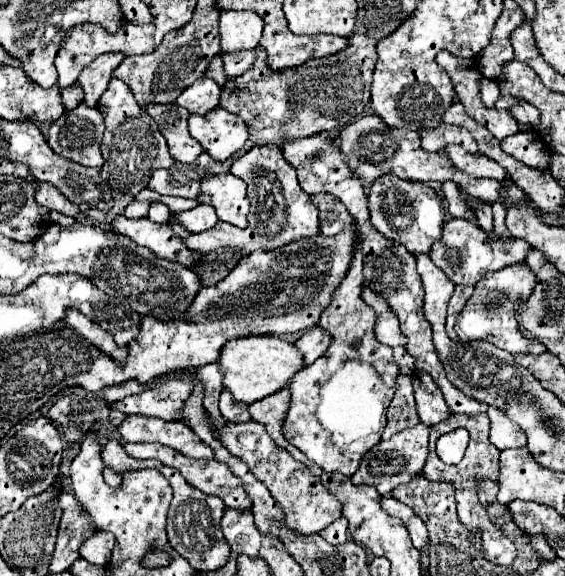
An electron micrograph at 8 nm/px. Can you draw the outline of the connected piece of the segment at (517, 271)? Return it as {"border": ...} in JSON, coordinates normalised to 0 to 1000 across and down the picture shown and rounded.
{"border":[[[929,457],[901,460],[880,474],[862,474],[841,495],[834,519],[827,523],[816,547],[809,550],[805,575],[809,575],[812,589],[819,595],[837,592],[837,589],[855,589],[901,613],[943,613],[943,616],[961,613],[965,602],[958,595],[947,595],[922,582],[919,561],[915,561],[915,540],[912,540],[912,526],[933,519],[936,509],[943,505],[943,498],[947,498],[947,474]]]}

